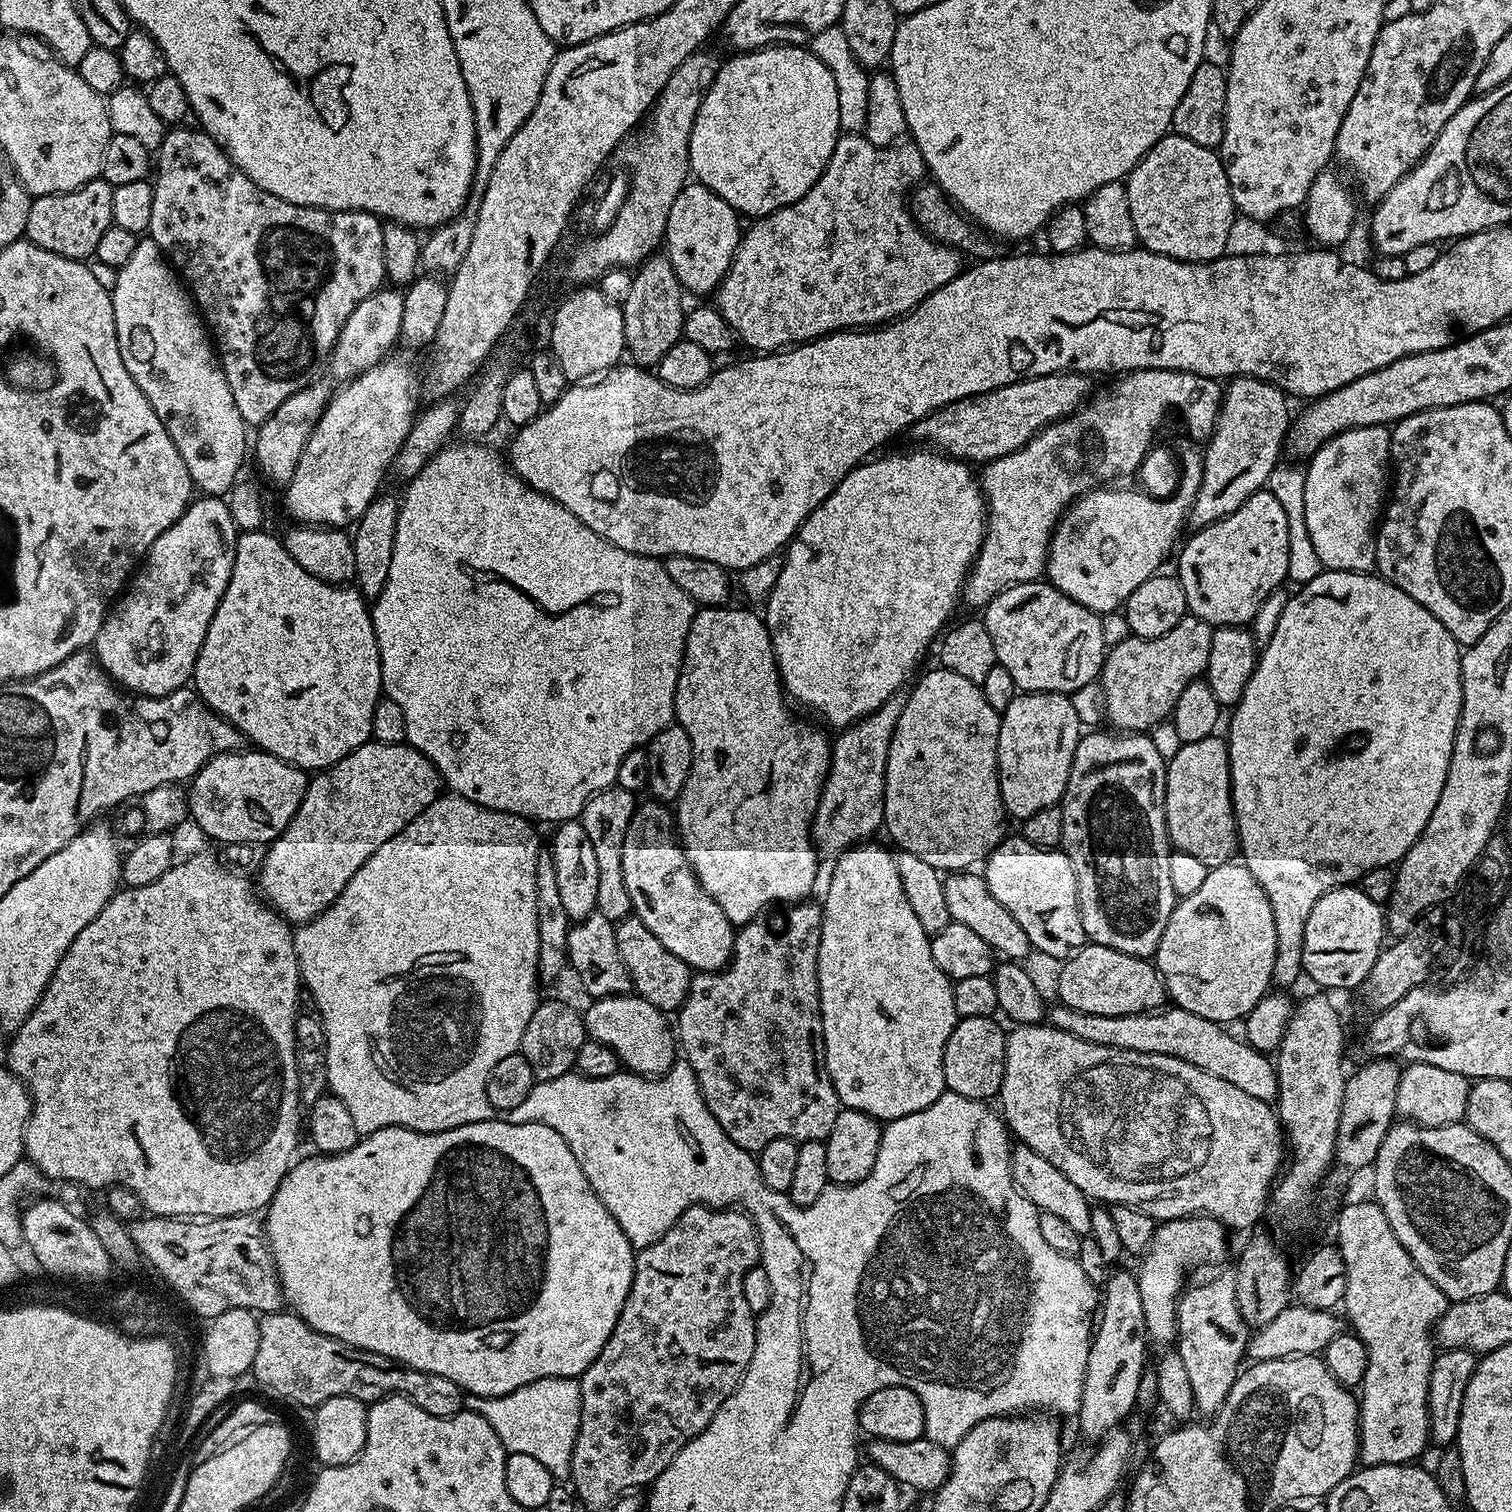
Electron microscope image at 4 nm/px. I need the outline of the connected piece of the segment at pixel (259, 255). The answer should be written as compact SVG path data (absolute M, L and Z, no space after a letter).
M176 126L165 131L164 141L160 143L158 155L154 160L154 207L150 213L150 226L147 235L154 241L173 268L182 277L204 323L210 329L214 347L218 353L221 368L226 374L226 382L230 382L230 394L234 394L234 406L238 406L238 414L242 414L245 425L259 426L300 388L313 383L319 368L332 355L332 347L338 342L338 334L342 326L346 326L346 318L354 314L354 306L365 300L372 292L377 291L385 283L384 259L382 258L382 230L384 224L379 216L369 212L331 212L325 208L307 208L286 202L282 198L274 198L274 194L266 194L220 149L199 127Z

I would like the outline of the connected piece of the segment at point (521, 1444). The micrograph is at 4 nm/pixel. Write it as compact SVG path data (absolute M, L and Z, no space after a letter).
M542 1378L538 1382L530 1382L510 1394L501 1396L468 1396L467 1411L476 1412L490 1426L494 1426L494 1434L502 1442L504 1451L514 1454L526 1454L529 1458L542 1462L546 1470L550 1470L553 1481L564 1482L569 1479L572 1470L574 1442L578 1438L580 1425L580 1382L576 1378Z

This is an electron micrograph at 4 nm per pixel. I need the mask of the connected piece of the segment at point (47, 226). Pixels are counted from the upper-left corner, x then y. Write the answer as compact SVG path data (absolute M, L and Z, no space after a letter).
M97 178L72 192L35 197L30 214L26 214L24 236L34 246L42 246L42 250L50 250L62 258L84 262L95 257L98 241L113 225L112 190L113 185Z

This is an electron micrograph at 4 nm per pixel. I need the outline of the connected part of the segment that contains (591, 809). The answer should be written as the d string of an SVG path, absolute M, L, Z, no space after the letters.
M619 786L604 788L600 792L593 794L586 802L586 806L580 811L578 817L580 824L586 830L586 838L594 846L594 858L598 861L598 898L596 899L596 911L602 914L602 918L610 918L613 922L625 920L633 915L630 894L626 891L626 878L622 878L622 842L626 834L626 826L630 818L636 813L638 800L633 793Z

